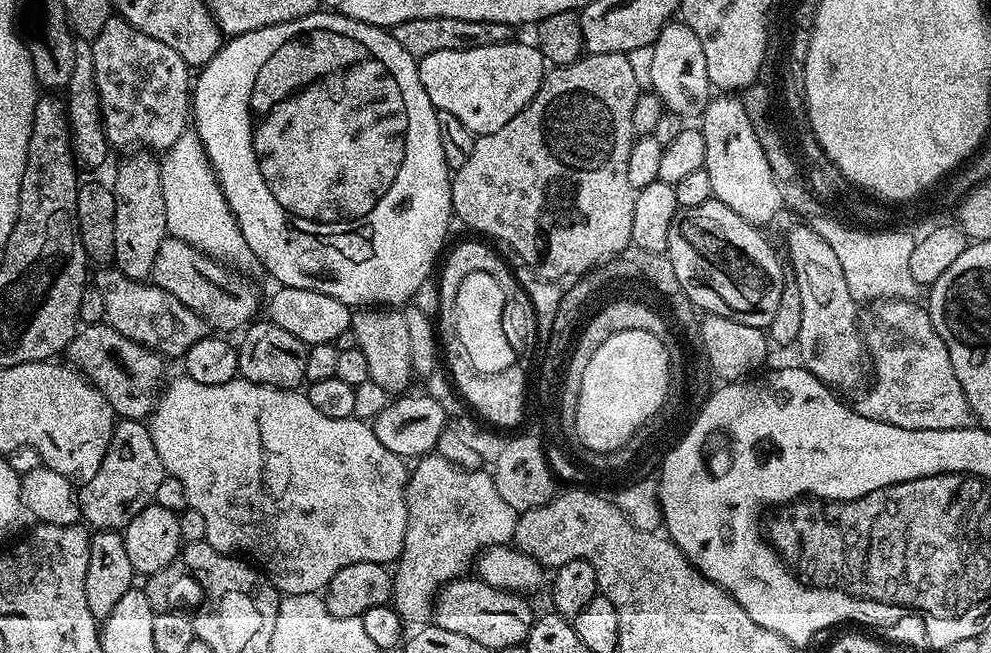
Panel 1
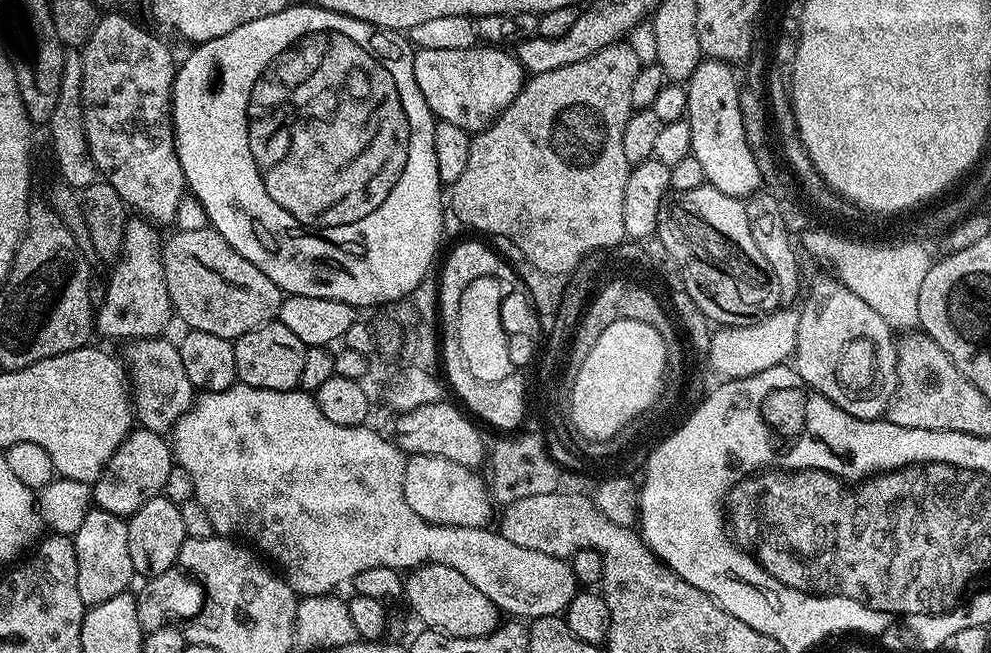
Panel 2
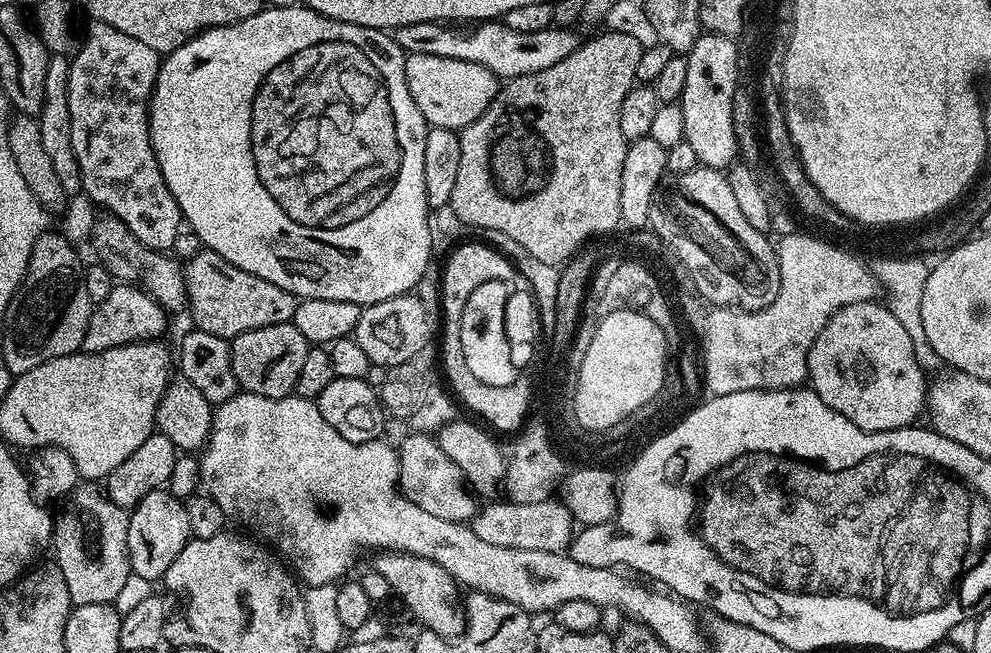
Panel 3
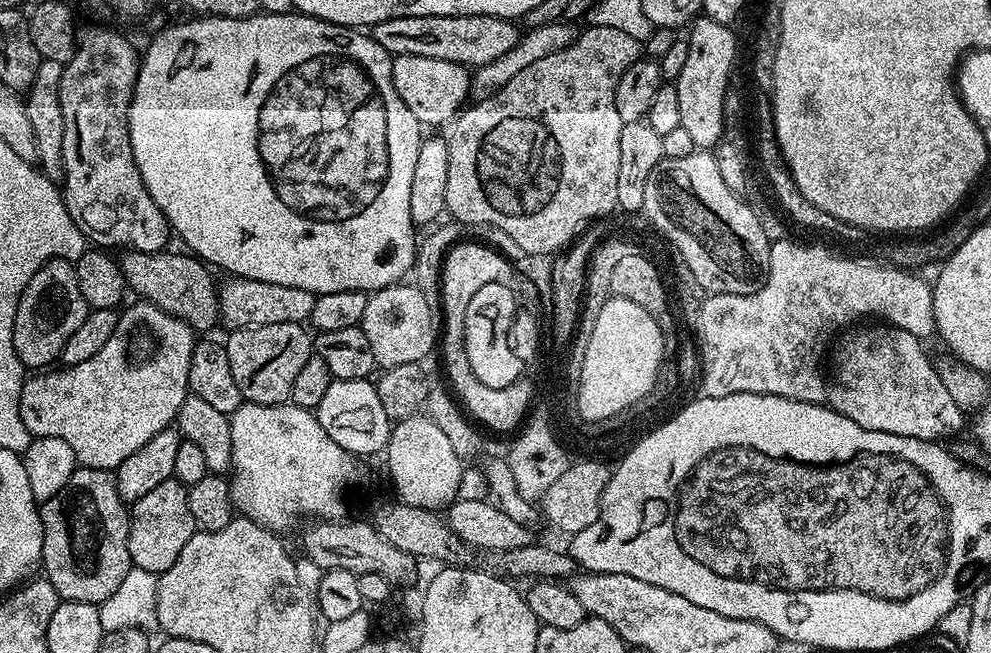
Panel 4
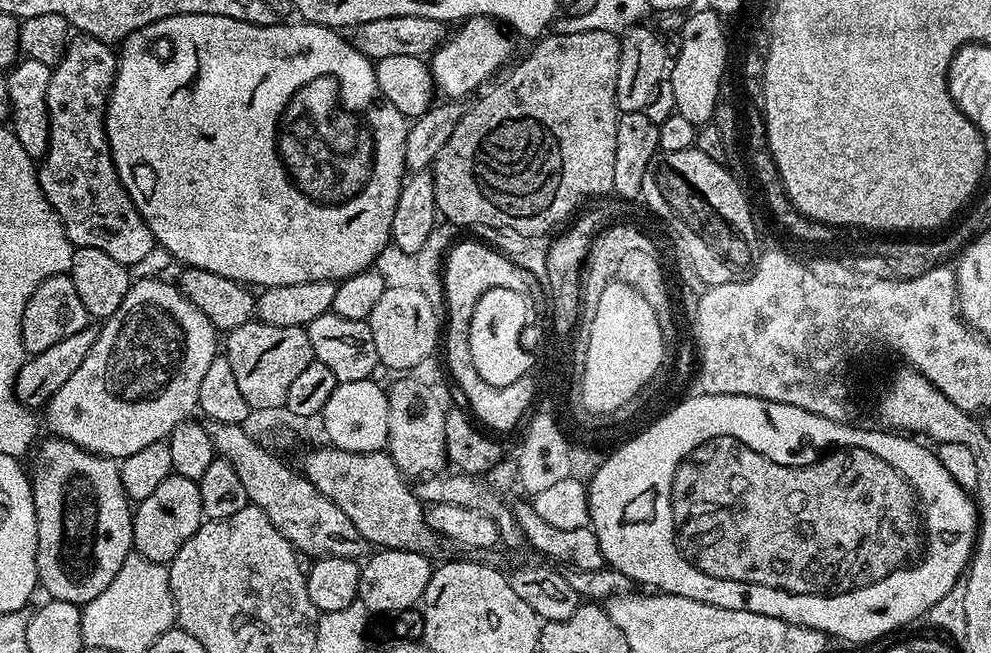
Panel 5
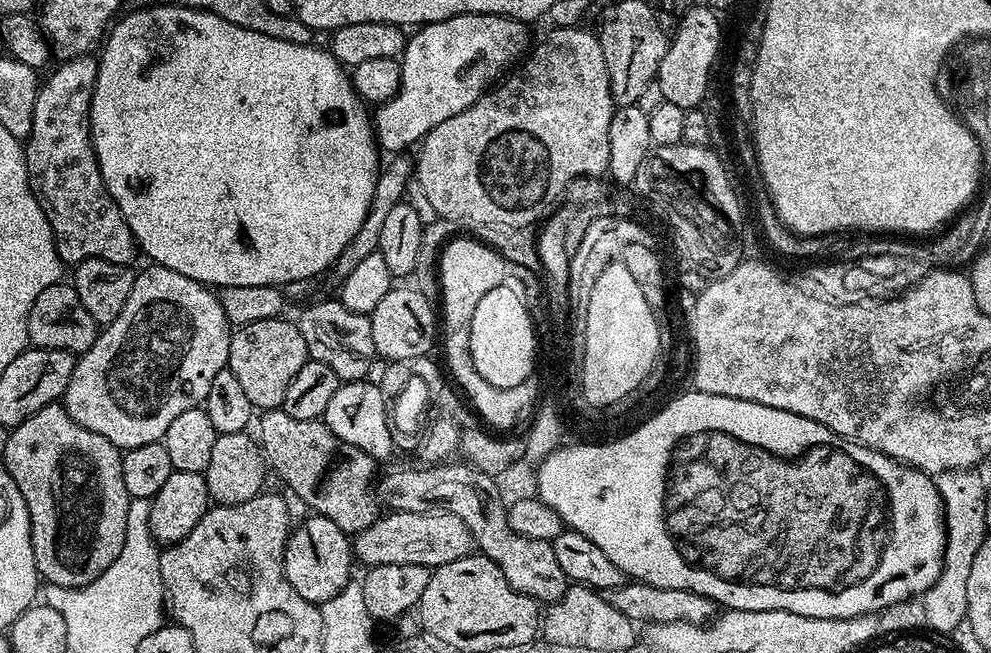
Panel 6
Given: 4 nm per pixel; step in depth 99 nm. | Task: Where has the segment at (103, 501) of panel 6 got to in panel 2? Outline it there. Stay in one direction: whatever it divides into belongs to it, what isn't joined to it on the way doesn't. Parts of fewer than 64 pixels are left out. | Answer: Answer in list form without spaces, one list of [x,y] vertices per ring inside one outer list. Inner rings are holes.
[[[93,507],[83,519],[82,526],[71,537],[71,542],[78,558],[78,594],[86,606],[101,604],[106,602],[106,598],[129,591],[128,583],[134,580],[134,573],[125,517]]]

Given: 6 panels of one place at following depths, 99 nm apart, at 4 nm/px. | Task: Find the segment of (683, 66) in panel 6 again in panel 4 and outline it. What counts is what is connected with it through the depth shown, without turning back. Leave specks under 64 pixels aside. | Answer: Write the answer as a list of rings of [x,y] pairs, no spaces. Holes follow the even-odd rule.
[[[701,15],[691,25],[690,31],[692,33],[687,33],[686,36],[689,42],[686,66],[678,74],[674,83],[678,90],[678,107],[682,113],[680,126],[693,136],[697,149],[700,150],[715,149],[724,140],[724,116],[720,100],[724,91],[730,86],[730,80],[728,79],[732,76],[732,63],[736,60],[736,36],[731,32],[732,30],[729,25],[722,22],[714,22],[709,16]]]

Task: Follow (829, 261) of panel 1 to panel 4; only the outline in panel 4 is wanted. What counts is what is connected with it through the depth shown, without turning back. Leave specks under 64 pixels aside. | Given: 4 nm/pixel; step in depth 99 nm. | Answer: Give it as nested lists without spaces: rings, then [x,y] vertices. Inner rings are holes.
[[[876,326],[880,328],[864,328],[861,332],[856,332],[853,336],[848,336],[840,345],[837,343],[836,348],[836,380],[844,388],[829,387],[826,392],[826,400],[831,408],[838,414],[842,414],[846,418],[850,418],[850,422],[858,422],[858,426],[862,426],[866,430],[874,430],[875,432],[885,432],[886,434],[898,434],[906,438],[918,438],[919,440],[935,440],[937,442],[947,441],[949,438],[955,437],[957,434],[963,433],[966,428],[966,420],[964,424],[965,409],[960,408],[954,402],[954,398],[950,398],[950,394],[946,390],[946,386],[942,386],[942,378],[938,378],[936,373],[936,365],[933,357],[928,357],[924,353],[921,337],[910,334],[901,328],[893,328],[891,326]]]

